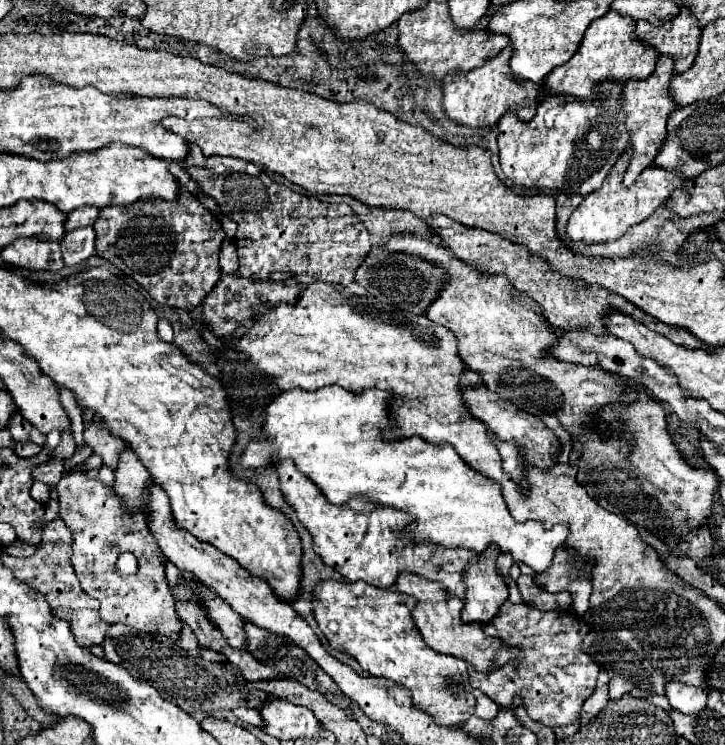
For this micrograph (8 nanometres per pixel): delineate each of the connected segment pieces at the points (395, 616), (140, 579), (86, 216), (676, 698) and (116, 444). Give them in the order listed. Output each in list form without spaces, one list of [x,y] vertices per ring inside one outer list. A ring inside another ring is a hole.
[[[323,581],[315,587],[313,613],[331,649],[355,657],[369,675],[385,677],[407,687],[413,703],[439,725],[463,725],[471,715],[493,719],[499,713],[499,705],[469,685],[467,663],[459,657],[437,653],[423,641],[411,617],[415,605],[417,599],[411,595],[365,585],[365,581]]]
[[[71,467],[71,473],[59,481],[57,493],[61,505],[59,517],[73,533],[71,565],[85,593],[101,603],[99,611],[103,621],[111,625],[123,623],[177,641],[183,625],[177,617],[175,601],[165,579],[165,559],[155,537],[147,529],[145,515],[129,515],[111,487],[101,479],[89,479],[79,467]],[[125,551],[131,551],[137,557],[139,569],[133,575],[119,575],[115,571],[115,561]]]
[[[81,207],[77,211],[73,211],[69,217],[67,217],[67,229],[77,229],[77,227],[87,227],[87,225],[93,225],[95,219],[99,217],[99,211],[97,207]]]
[[[675,681],[665,685],[665,695],[671,707],[681,713],[699,713],[701,709],[705,709],[705,701],[707,701],[707,693],[701,687],[681,685]]]
[[[89,423],[85,427],[85,443],[89,443],[97,455],[101,455],[103,463],[111,469],[117,467],[121,451],[125,449],[125,441],[109,431],[105,423]]]

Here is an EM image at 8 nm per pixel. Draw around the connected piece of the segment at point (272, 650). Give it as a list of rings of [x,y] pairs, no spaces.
[[[245,623],[245,633],[247,633],[247,641],[243,649],[249,651],[257,661],[269,667],[275,667],[275,663],[285,657],[285,637],[283,635],[271,633],[253,623]]]

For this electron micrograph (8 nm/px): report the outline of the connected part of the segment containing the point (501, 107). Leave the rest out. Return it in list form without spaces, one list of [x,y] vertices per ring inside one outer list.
[[[507,45],[493,59],[485,61],[483,67],[471,69],[459,79],[445,77],[443,79],[443,107],[449,119],[467,125],[467,127],[487,127],[493,125],[507,111],[517,111],[521,121],[529,121],[535,117],[535,109],[539,105],[539,85],[533,81],[513,77],[509,69],[509,59],[513,55],[513,47]]]

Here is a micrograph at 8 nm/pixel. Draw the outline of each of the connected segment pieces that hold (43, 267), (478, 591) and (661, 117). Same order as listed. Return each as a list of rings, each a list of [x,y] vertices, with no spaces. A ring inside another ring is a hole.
[[[15,239],[1,251],[1,257],[17,267],[31,271],[59,271],[63,269],[59,241],[41,241],[41,239]]]
[[[489,545],[465,569],[465,609],[461,615],[465,623],[487,625],[497,615],[501,603],[507,601],[509,589],[495,569],[497,555],[497,545]]]
[[[661,55],[657,61],[657,69],[653,73],[653,77],[647,79],[633,79],[625,83],[625,91],[623,91],[623,105],[627,111],[627,125],[629,125],[629,133],[631,133],[631,147],[633,147],[633,157],[625,175],[625,185],[631,185],[635,181],[635,177],[649,167],[655,161],[657,151],[661,149],[661,141],[665,141],[667,135],[667,121],[671,117],[671,113],[679,107],[671,95],[669,95],[669,85],[671,79],[675,77],[673,71],[673,57]]]

